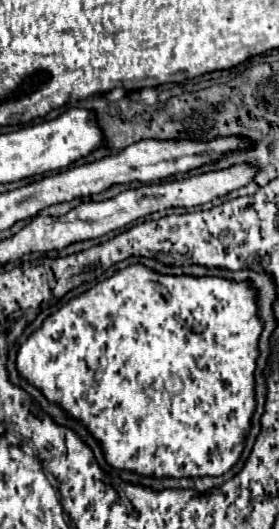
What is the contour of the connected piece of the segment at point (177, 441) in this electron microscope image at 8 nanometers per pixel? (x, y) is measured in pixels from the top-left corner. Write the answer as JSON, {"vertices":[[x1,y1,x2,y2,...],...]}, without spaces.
{"vertices":[[132,264,124,270,118,270,112,278,96,284,82,296,72,298,58,312,48,316,44,324,20,346,18,356,16,356,16,366,18,366,18,372,30,384,40,388,48,400,58,402,64,410,68,410,70,416,78,418,100,440,104,456,110,466,134,470,138,474,158,476,158,478,220,476,238,462,240,452,244,448,244,434,250,426,250,416,256,406,254,402,254,362,258,358,256,342,258,342,260,332,262,332,262,324,256,318,254,290,250,290,246,284,232,284,222,278,160,276,140,264]]}

